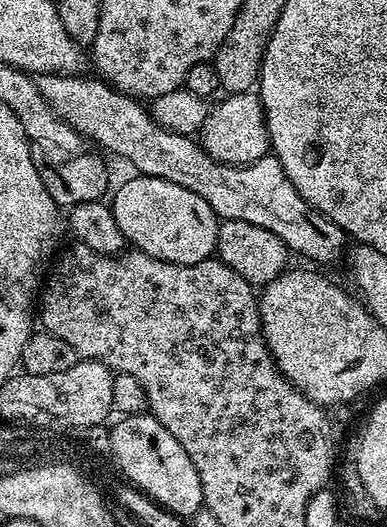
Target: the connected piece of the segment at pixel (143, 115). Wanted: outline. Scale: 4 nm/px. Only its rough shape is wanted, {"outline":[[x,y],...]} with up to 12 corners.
{"outline":[[42,73],[43,99],[138,174],[218,218],[337,261],[347,234],[277,157],[225,165],[104,80]]}

